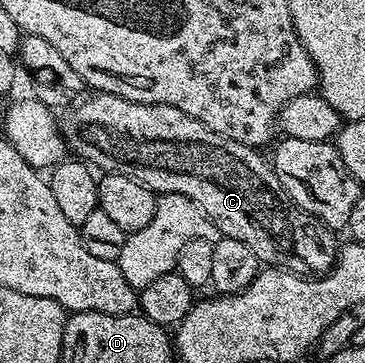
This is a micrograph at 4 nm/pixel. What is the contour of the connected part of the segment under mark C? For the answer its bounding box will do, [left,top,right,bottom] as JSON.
[60,92,340,275]

